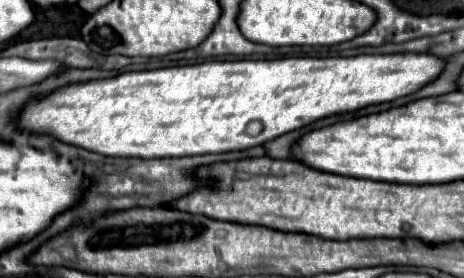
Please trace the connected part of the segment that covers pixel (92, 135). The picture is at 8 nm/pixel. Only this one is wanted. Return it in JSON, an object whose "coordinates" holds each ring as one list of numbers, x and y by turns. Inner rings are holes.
{"coordinates":[[375,53,325,59,207,61,155,71,127,71,113,79,67,85,37,103,31,101,19,115,19,127,49,133,107,157,155,159,243,151,325,117,407,97,435,81,445,63,447,57,433,53],[251,121,263,125,257,137,245,131]]}

